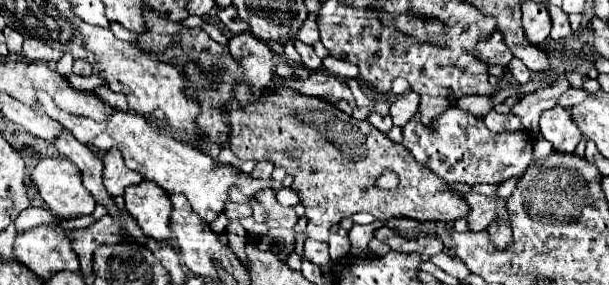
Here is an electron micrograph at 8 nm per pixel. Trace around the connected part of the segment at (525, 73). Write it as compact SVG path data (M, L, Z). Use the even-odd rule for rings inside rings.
M513 58L511 62L509 62L509 72L513 74L513 78L517 80L517 82L521 82L521 84L525 84L525 82L529 82L529 78L531 78L531 70L519 60L519 58Z

